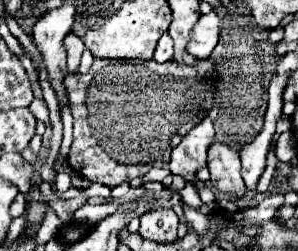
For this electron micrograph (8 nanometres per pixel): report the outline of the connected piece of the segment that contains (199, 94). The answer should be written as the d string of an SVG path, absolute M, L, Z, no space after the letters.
M95 59L89 73L77 75L69 73L65 77L65 89L71 99L73 111L73 145L69 151L69 165L81 177L103 183L107 187L117 187L123 181L145 175L153 165L167 169L169 155L173 147L205 117L213 107L215 97L215 69L209 59L201 59L195 65L177 65L175 61L115 61L115 59Z

